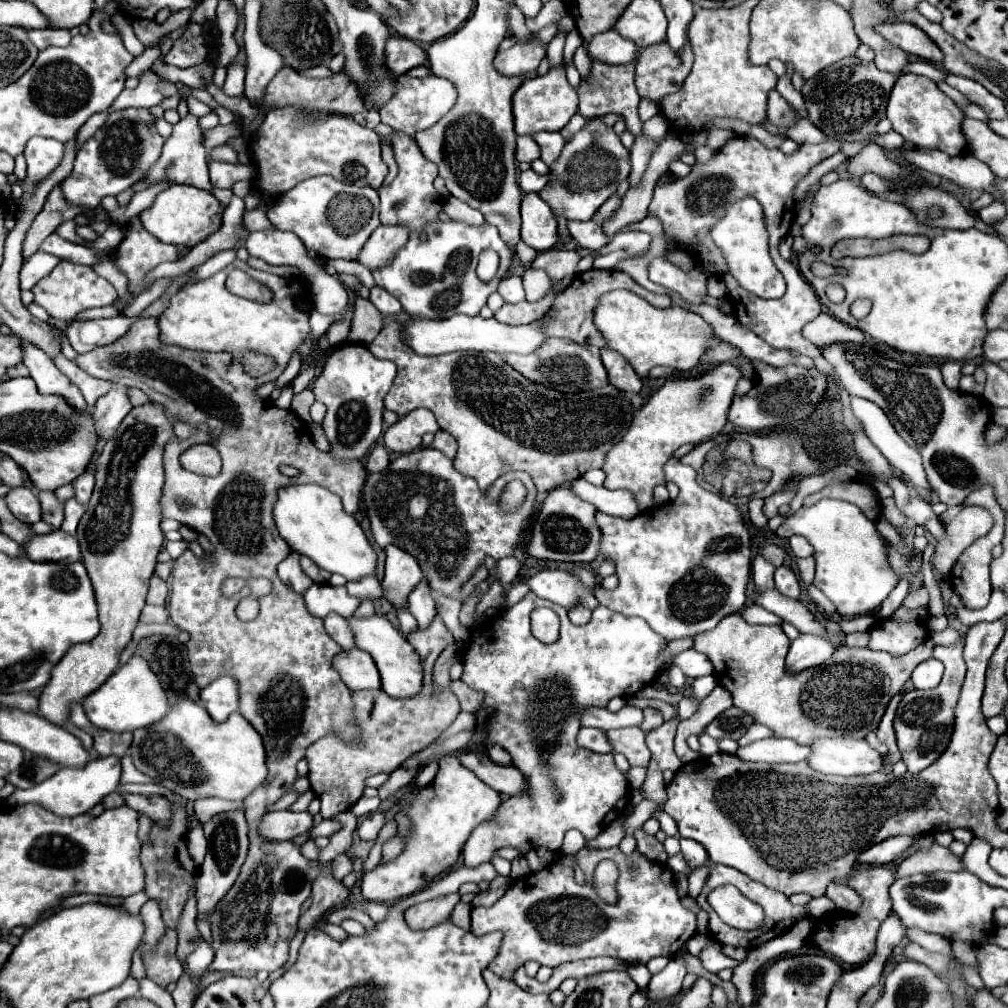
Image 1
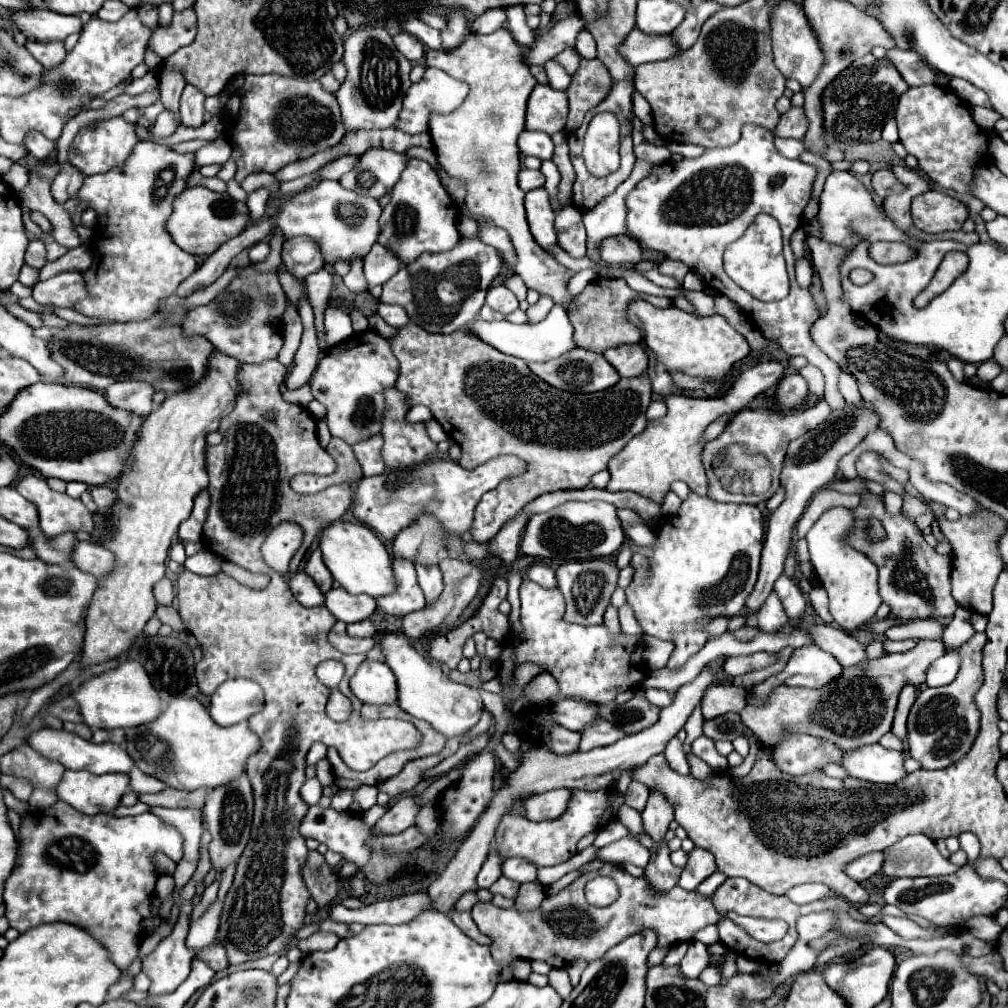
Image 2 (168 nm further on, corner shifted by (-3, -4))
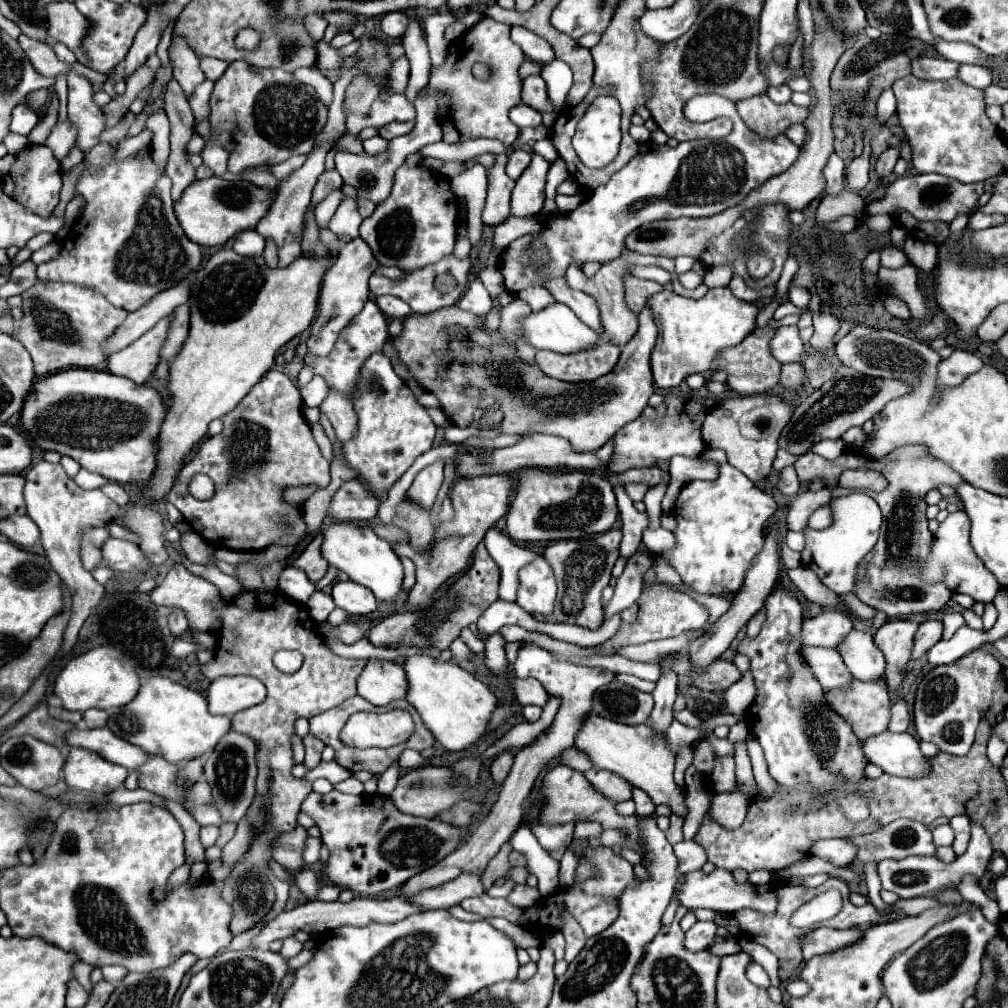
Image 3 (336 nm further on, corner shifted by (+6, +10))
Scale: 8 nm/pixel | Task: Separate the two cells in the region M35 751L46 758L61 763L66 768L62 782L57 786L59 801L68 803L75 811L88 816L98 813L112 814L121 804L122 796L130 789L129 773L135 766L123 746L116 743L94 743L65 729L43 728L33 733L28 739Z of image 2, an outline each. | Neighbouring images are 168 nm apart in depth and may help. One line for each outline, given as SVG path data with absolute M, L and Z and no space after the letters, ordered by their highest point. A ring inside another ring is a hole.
M43 728L38 730L29 737L28 745L31 745L35 751L45 755L46 758L61 763L66 770L71 771L86 770L94 775L105 773L129 775L135 766L134 760L130 758L123 746L112 742L96 744L93 740L86 740L65 729Z
M66 770L62 782L57 786L57 797L59 801L74 807L75 811L88 816L112 814L121 804L129 786L129 775L94 775L86 770Z

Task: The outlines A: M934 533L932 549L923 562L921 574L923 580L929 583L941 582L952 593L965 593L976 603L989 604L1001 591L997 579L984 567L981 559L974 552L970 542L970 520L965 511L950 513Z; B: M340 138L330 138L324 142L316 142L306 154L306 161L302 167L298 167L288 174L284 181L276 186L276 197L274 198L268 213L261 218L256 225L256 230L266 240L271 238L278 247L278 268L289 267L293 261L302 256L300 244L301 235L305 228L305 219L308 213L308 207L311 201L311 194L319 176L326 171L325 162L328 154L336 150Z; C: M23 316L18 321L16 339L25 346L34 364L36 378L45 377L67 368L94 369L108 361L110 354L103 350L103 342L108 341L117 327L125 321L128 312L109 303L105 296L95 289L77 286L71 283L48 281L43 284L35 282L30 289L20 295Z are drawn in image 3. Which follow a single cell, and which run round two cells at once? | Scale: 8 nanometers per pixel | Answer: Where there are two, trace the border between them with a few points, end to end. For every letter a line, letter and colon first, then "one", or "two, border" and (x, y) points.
A: one
B: one
C: one

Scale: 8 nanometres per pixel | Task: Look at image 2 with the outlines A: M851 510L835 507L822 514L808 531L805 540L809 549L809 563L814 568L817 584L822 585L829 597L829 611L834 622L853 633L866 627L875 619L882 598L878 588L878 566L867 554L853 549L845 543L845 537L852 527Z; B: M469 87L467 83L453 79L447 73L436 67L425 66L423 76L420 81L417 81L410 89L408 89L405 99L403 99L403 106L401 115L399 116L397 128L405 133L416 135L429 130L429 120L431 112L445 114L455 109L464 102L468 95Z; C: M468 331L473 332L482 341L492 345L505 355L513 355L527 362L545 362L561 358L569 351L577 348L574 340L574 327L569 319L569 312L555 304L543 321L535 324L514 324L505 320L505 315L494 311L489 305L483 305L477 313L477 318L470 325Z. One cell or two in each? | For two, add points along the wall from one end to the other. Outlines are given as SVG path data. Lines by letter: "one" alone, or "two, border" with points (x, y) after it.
A: one
B: one
C: two, border (476, 319), (482, 318), (488, 321), (504, 320)

